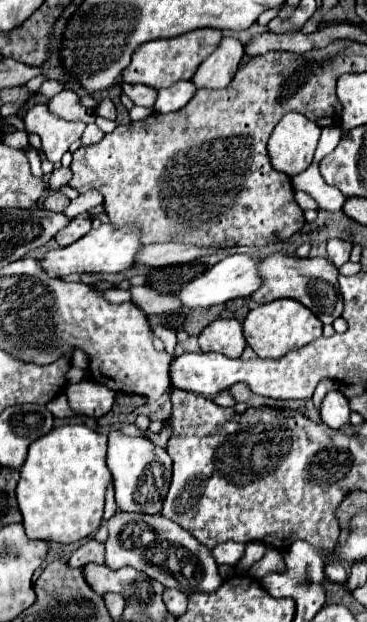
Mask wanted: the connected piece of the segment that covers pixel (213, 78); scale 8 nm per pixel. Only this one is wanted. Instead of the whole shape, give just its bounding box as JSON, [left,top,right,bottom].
[193,37,245,89]

